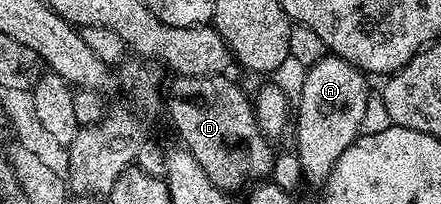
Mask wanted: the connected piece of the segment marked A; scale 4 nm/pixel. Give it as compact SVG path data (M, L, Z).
M328 54L308 67L302 88L297 95L297 122L295 124L295 153L302 166L304 181L322 185L336 163L361 133L360 124L371 97L368 77L344 58Z

